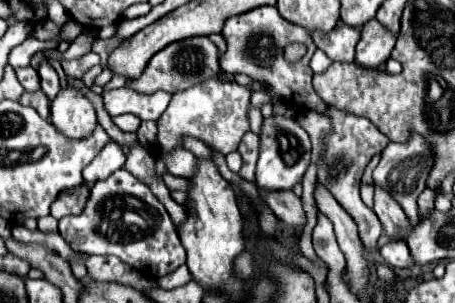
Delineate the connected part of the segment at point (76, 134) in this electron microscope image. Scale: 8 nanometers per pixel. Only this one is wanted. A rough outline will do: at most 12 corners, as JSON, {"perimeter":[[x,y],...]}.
{"perimeter":[[69,86],[51,102],[51,122],[71,140],[97,126],[93,104]]}

